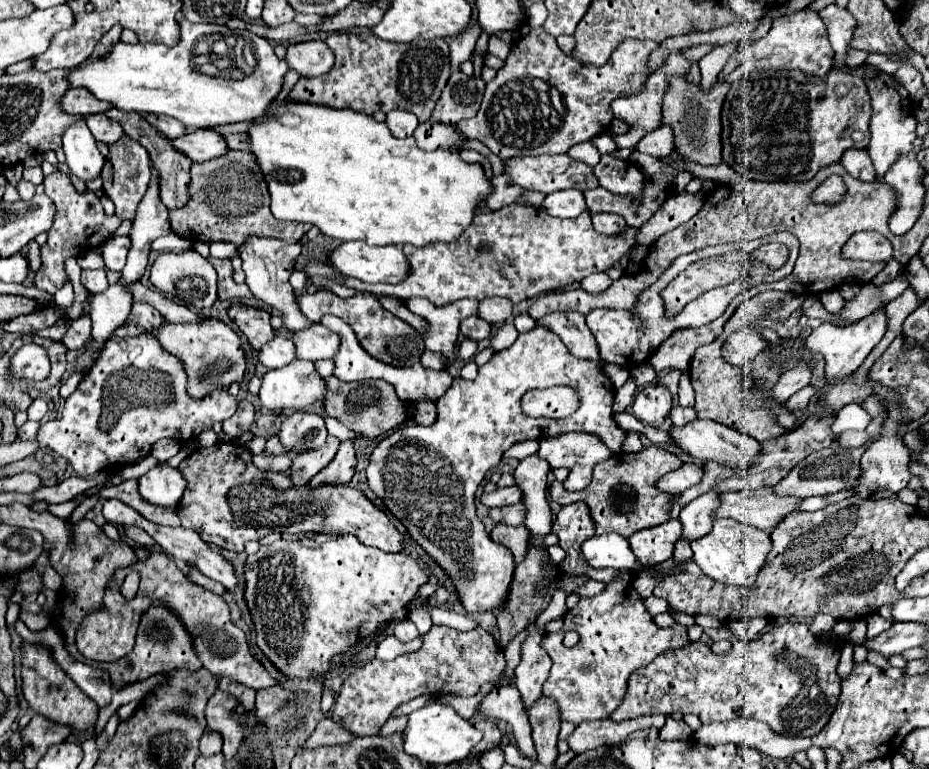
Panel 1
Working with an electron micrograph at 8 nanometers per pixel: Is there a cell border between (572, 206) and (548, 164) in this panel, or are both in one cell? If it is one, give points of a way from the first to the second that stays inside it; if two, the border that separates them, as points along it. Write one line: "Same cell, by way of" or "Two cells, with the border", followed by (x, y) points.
Two cells, with the border (545, 195), (548, 195), (549, 193), (554, 193), (555, 191), (562, 191), (563, 189), (570, 188), (580, 189), (583, 192)

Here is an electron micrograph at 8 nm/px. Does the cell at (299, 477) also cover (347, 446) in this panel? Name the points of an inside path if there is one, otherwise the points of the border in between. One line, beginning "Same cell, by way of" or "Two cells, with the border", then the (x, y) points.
Two cells, with the border (309, 484), (311, 479), (335, 457), (340, 441)

